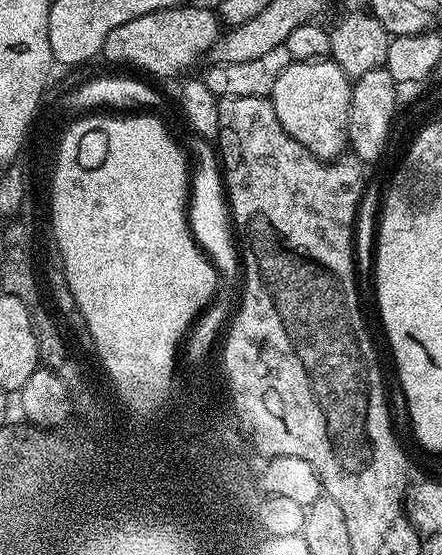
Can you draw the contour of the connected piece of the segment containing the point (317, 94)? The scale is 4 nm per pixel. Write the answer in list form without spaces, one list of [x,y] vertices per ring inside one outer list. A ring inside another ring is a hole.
[[[331,59],[323,61],[293,61],[278,83],[270,98],[278,123],[310,155],[320,161],[334,161],[349,148],[348,120],[350,119],[350,99],[352,98],[352,81]]]

